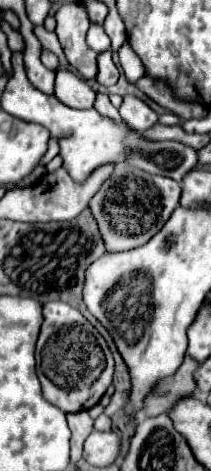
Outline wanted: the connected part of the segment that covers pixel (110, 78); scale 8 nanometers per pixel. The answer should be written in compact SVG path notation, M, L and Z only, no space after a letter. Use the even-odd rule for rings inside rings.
M103 51L97 61L99 61L97 81L99 81L101 85L105 85L105 87L115 85L117 79L119 79L119 69L115 67L115 63L113 63L113 59L111 59L111 51Z

